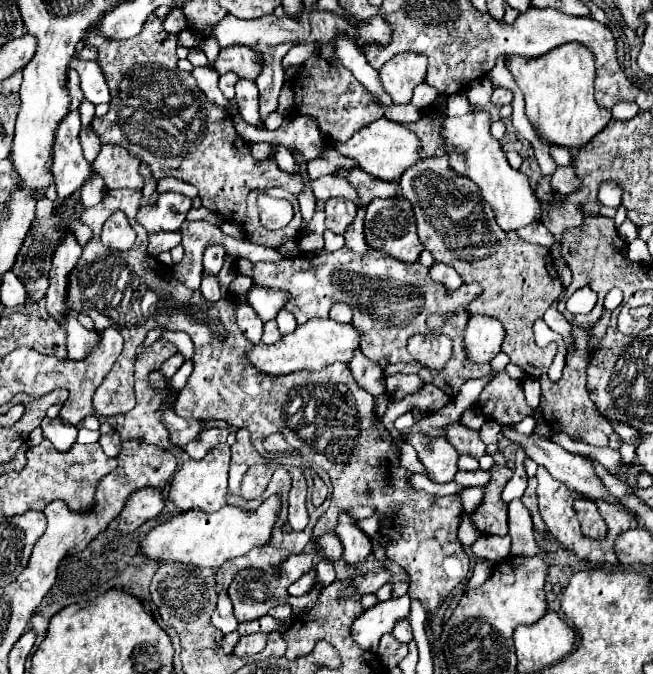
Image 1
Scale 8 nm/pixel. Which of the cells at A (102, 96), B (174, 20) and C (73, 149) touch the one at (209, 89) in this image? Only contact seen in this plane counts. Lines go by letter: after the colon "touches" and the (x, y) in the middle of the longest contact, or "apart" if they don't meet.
A: apart
B: apart
C: apart

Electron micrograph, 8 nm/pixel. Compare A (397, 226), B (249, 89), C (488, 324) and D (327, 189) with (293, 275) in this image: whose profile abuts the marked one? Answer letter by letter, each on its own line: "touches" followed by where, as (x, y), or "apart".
A: touches (393, 258)
B: apart
C: touches (464, 350)
D: apart

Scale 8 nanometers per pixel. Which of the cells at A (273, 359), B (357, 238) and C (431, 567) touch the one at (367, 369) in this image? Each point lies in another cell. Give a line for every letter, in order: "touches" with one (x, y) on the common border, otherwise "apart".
A: touches (352, 355)
B: apart
C: touches (357, 382)

